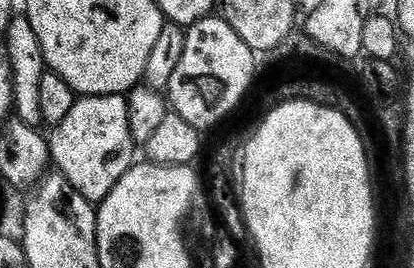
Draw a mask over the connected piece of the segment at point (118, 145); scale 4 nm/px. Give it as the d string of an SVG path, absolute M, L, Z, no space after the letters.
M127 96L80 97L74 107L70 107L70 115L66 115L66 119L62 119L51 133L51 164L57 165L55 168L74 191L90 202L104 201L134 164L132 152L137 152L138 146L130 131Z

